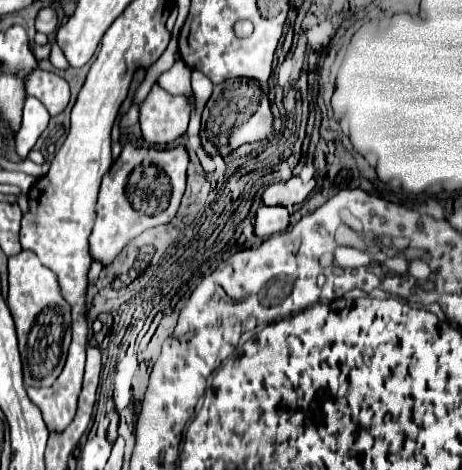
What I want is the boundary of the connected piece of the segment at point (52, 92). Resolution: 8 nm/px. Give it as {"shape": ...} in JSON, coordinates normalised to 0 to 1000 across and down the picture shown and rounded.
{"shape":[[[78,147],[56,164],[56,202],[74,202],[87,215],[104,215],[104,240],[121,249],[143,232],[152,189],[147,177],[121,155]]]}

